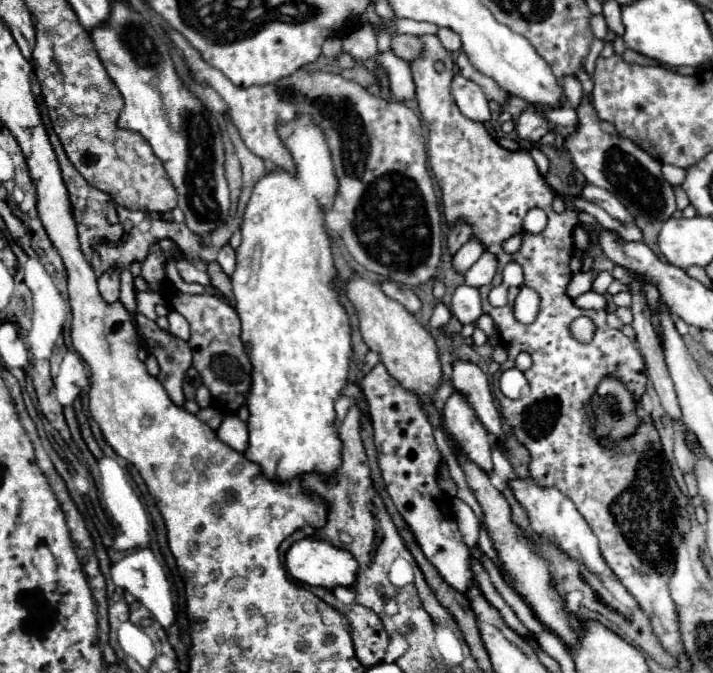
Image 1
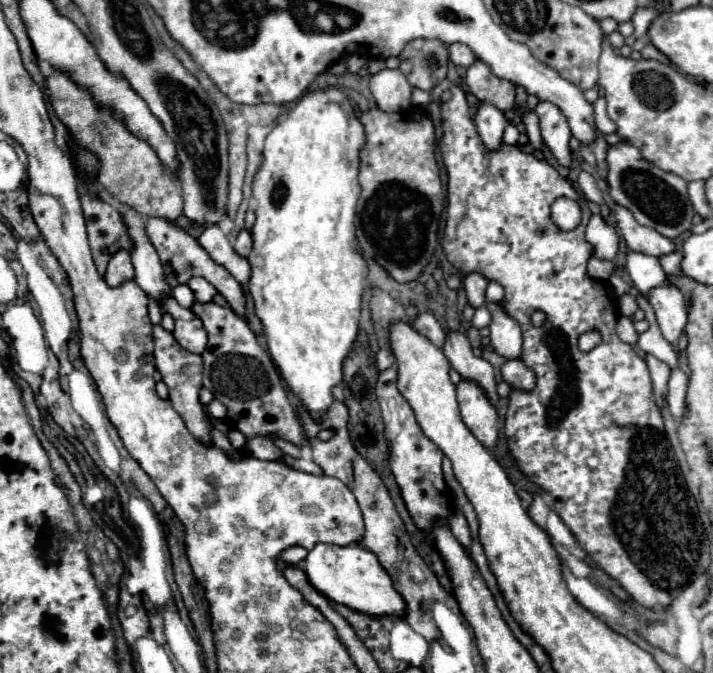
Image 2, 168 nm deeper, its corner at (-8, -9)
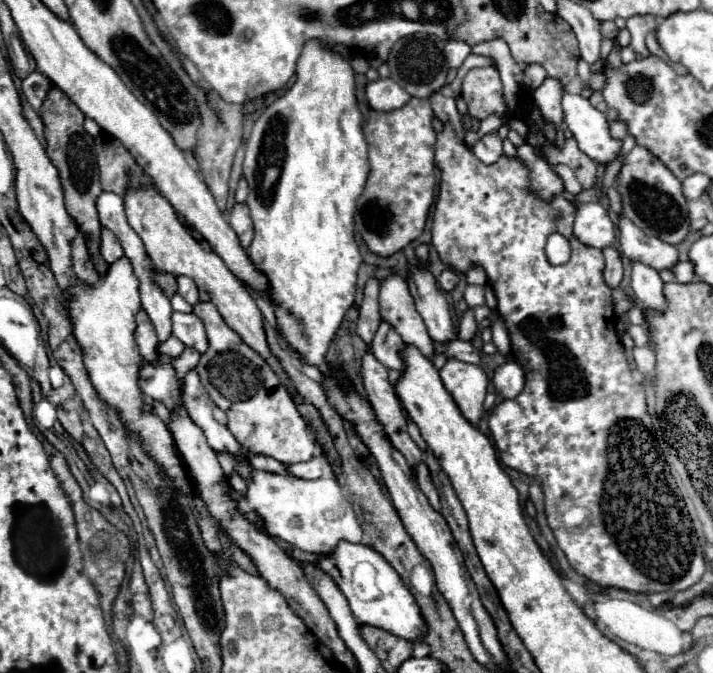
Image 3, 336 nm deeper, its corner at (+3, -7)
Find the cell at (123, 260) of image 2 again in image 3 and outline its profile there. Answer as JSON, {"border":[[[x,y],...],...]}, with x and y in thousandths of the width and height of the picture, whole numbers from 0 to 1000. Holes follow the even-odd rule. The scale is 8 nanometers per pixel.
{"border":[[[150,339],[142,342],[142,380],[153,395],[173,380],[173,368],[170,368],[164,351],[158,351],[158,345],[153,345]]]}

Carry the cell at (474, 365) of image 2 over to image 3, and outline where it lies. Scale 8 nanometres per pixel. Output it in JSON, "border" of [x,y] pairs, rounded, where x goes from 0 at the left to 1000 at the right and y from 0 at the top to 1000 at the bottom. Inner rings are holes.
{"border":[[[579,398],[574,404],[574,410],[576,410],[574,413],[576,440],[582,443],[585,464],[590,467],[604,505],[610,505],[610,508],[638,505],[641,493],[633,478],[630,455],[627,455],[621,437],[616,434],[604,404],[599,404],[596,398]]]}

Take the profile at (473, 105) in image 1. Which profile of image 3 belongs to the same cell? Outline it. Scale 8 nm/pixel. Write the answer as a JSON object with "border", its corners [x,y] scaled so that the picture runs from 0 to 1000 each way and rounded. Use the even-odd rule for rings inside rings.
{"border":[[[686,196],[680,202],[675,202],[666,214],[663,214],[663,229],[680,241],[680,244],[691,244],[697,241],[697,235],[705,229],[703,223],[703,205],[697,202],[697,196]]]}

